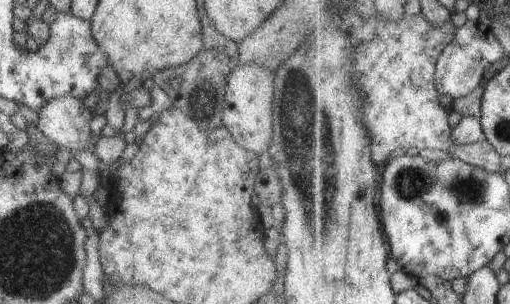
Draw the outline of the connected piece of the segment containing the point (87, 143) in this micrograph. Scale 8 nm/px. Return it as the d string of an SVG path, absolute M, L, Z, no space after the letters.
M57 96L45 101L36 113L37 130L59 149L94 153L89 131L91 110L84 107L81 100L72 96Z

